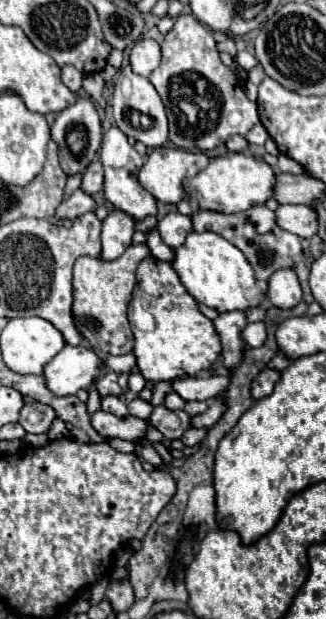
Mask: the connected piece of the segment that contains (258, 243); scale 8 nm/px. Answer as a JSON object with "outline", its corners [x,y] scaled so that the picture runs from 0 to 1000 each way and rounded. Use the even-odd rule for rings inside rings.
{"outline":[[[791,331],[718,347],[601,338],[589,344],[589,367],[607,376],[656,373],[681,380],[693,389],[718,393],[755,412],[755,418],[767,418],[767,428],[779,431],[779,447],[791,454],[822,454],[828,444],[840,444],[840,438],[902,431],[908,415],[926,412],[926,386],[902,376],[865,373],[840,354],[840,341],[828,341],[816,331]]]}

